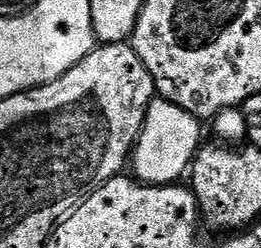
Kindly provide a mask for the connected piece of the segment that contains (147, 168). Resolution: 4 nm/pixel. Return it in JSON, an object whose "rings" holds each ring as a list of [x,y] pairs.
{"rings":[[[157,97],[149,104],[145,114],[145,123],[141,126],[141,136],[131,156],[131,171],[142,183],[154,185],[173,185],[181,174],[190,170],[193,156],[202,146],[202,124],[191,113],[179,109],[179,105],[168,103]]]}

